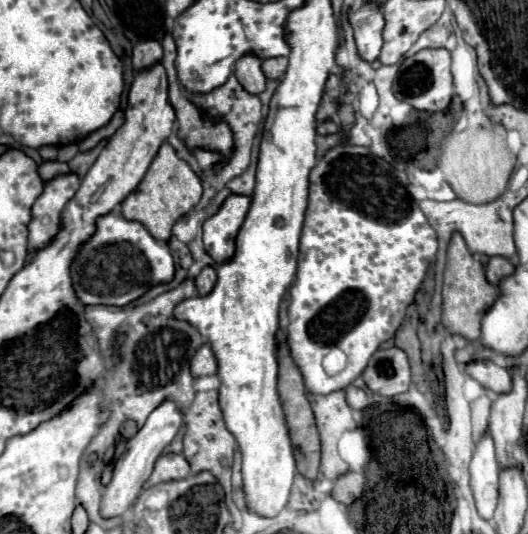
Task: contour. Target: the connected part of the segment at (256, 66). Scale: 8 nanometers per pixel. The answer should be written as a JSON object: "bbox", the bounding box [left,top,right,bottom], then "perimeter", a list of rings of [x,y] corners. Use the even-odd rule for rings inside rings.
{"bbox":[236,54,266,94],"perimeter":[[[246,54],[244,58],[240,58],[236,62],[236,78],[238,82],[242,82],[242,86],[246,86],[246,90],[250,90],[250,94],[262,94],[266,90],[266,76],[262,72],[262,60]]]}

